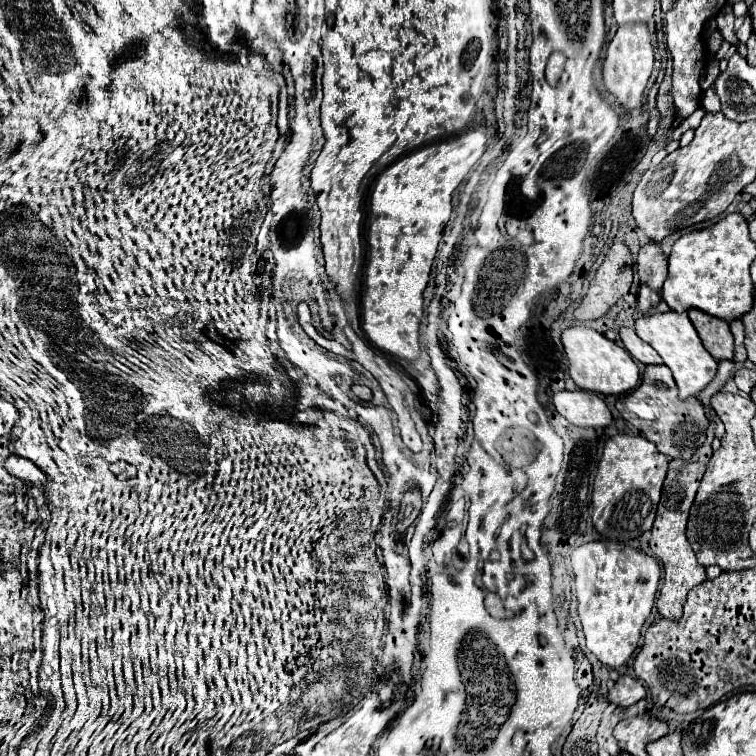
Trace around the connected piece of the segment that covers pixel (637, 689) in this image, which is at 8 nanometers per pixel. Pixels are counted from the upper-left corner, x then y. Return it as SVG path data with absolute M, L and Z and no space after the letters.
M620 675L620 679L614 683L614 687L608 693L608 701L618 705L618 707L630 707L638 703L646 695L646 689L642 681L630 677L630 675Z

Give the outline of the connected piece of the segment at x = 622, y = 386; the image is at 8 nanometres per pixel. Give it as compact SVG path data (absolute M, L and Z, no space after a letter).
M574 325L564 329L562 333L562 345L568 357L568 369L570 377L580 389L604 393L604 395L624 395L638 387L640 383L640 369L636 361L630 357L630 353L616 345L614 341L606 339L602 333L594 331L592 327Z

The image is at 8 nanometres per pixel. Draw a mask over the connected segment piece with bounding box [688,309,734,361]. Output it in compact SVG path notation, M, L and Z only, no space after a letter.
M690 309L688 317L690 317L692 325L696 327L696 333L702 339L702 345L710 351L710 355L716 361L724 361L724 359L732 361L734 359L734 337L732 337L726 321L706 315L706 313L700 313L696 309Z

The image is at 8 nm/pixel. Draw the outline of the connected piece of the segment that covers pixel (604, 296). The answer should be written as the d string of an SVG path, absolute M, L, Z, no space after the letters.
M614 243L594 279L590 281L588 293L574 311L580 321L602 317L620 297L630 291L632 283L632 253L624 243Z

